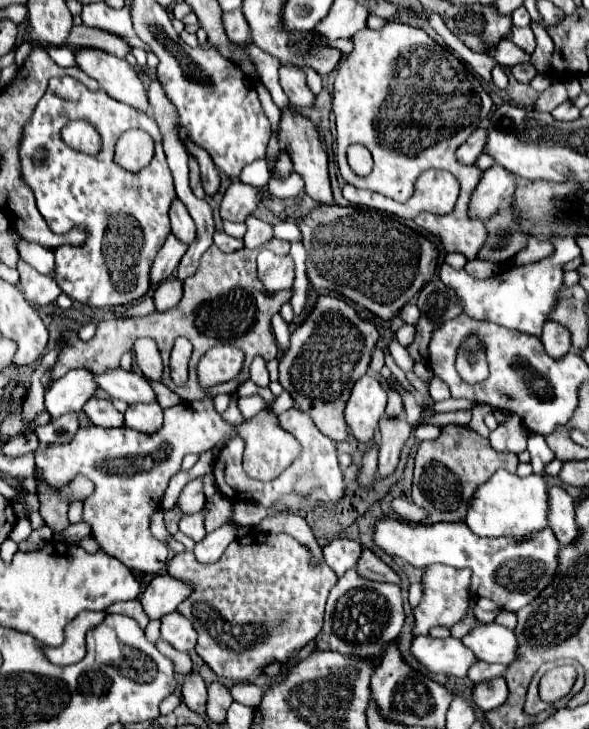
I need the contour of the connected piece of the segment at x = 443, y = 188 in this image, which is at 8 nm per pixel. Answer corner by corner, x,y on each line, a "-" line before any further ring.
429,169
425,173
421,173
421,177
415,183
415,193
413,197
404,203
393,201
391,197
379,195
379,193
371,193
371,191
361,191
355,189
353,185
345,185
343,187
343,197
351,203
352,206
366,209
377,209
379,212
401,218
404,220
413,220
419,213
429,211
429,213
437,213
437,215
445,215
451,213
457,197
459,197
459,181
449,173
449,171
439,171
439,169

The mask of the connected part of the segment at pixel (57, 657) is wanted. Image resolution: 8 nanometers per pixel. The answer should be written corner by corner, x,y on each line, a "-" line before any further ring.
85,611
65,627
65,641
57,649
43,649
43,655
55,665
71,665
85,657
85,635
105,619
103,611

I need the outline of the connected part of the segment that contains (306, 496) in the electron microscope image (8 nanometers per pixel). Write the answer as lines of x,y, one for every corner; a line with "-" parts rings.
295,407
279,415
279,425
283,427
283,431
295,435
295,439
301,443
301,453
299,453
299,459
295,459
293,467
287,467
287,471
283,471
271,483
251,479
247,473
243,473
243,465
241,465
243,439
235,437
219,453
219,457
225,461
225,471
223,471
225,483
219,485
219,491
231,501
255,501
267,509
275,501
287,503
287,507
291,507
291,511
301,511
301,509
307,511
313,505
321,505
327,509
339,507
339,503
345,497
347,485
345,485
345,477
343,477
343,471
339,467
339,461
337,461
335,443
329,437
325,437
319,429
315,429
315,425
307,413
301,413

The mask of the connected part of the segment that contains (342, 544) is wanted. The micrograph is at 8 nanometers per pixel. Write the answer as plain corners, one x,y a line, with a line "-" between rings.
333,539
323,547
325,563
335,571
337,577
343,577
351,567
357,565
361,555
361,545
351,539

